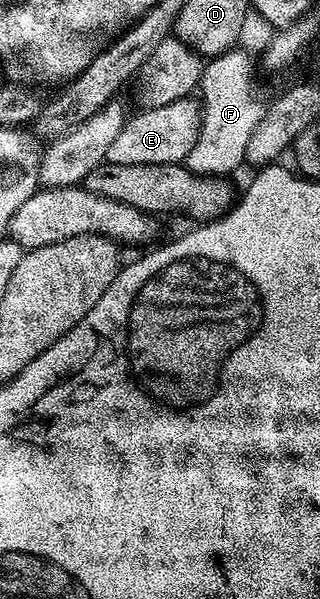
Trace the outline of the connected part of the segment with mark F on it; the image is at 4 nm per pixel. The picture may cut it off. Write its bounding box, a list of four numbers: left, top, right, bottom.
[186,49,262,175]

